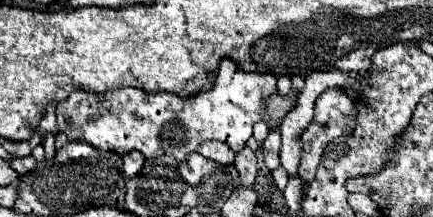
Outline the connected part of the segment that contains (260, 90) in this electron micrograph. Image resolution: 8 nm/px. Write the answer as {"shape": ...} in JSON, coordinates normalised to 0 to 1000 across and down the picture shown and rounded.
{"shape":[[[515,272],[506,300],[506,346],[497,401],[469,447],[423,456],[404,429],[339,429],[330,410],[266,410],[242,438],[215,438],[196,419],[169,419],[155,465],[132,484],[132,567],[159,641],[196,641],[224,687],[266,696],[270,714],[293,714],[293,696],[326,696],[339,733],[400,714],[409,742],[432,733],[432,714],[455,705],[469,650],[497,641],[524,659],[538,696],[557,696],[570,641],[584,622],[584,576],[607,558],[607,456],[640,419],[640,373],[630,346],[580,346],[557,327],[533,272]]]}

